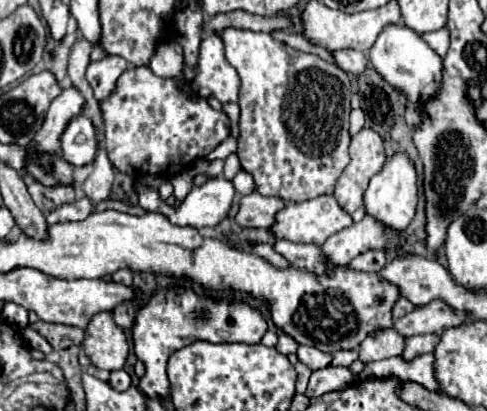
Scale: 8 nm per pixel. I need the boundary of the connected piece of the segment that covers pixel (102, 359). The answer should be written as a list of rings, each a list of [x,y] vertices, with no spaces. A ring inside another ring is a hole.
[[[97,313],[87,331],[83,341],[83,351],[87,353],[89,361],[105,371],[117,371],[125,365],[129,345],[123,329],[119,329],[113,321],[111,313]]]

